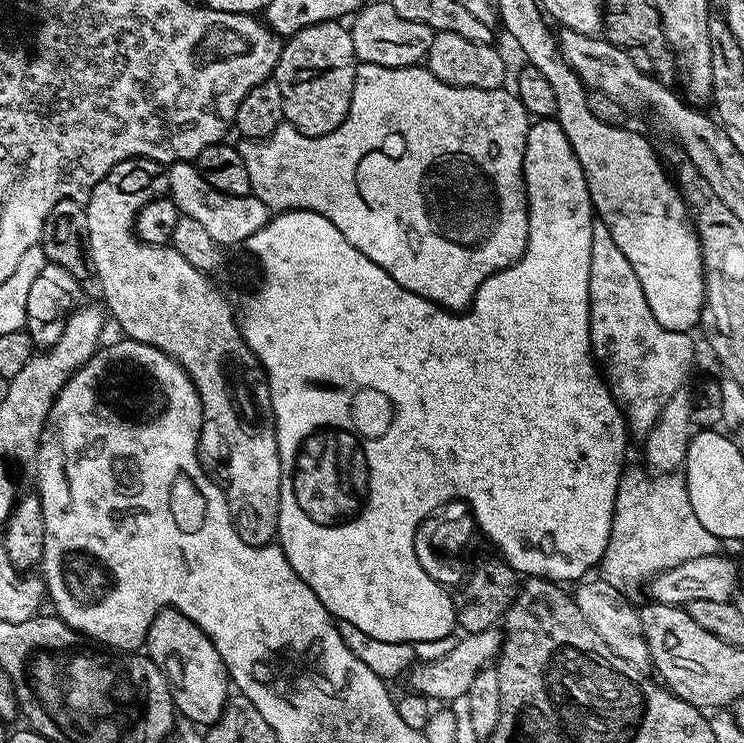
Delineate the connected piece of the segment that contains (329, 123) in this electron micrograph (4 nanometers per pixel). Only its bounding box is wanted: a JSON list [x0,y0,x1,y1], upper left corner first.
[274,20,357,136]

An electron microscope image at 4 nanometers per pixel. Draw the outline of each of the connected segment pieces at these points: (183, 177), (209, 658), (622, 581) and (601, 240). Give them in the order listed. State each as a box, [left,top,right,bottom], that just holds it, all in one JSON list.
[[168,162,270,246],[146,608,230,726],[598,467,722,590],[588,218,693,429]]

